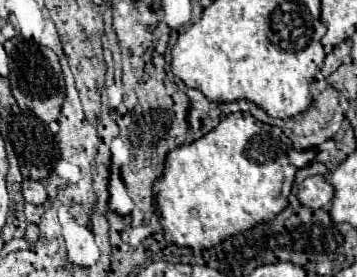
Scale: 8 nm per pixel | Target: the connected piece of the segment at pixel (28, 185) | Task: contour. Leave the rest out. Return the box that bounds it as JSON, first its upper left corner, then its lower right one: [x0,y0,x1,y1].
[22,178,48,204]

